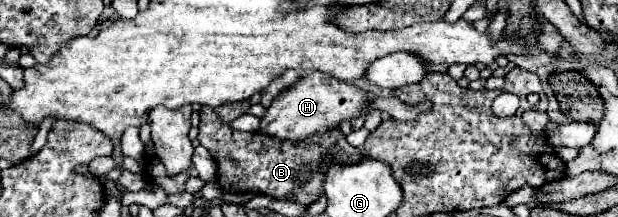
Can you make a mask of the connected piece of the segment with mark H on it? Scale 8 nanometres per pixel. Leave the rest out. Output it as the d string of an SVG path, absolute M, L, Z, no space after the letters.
M315 71L311 75L301 77L295 85L291 85L289 89L281 91L271 105L265 109L261 123L259 123L259 131L265 135L271 135L275 139L307 139L309 135L317 133L317 131L327 131L329 127L337 127L343 119L351 119L359 113L367 113L369 105L367 105L367 93L343 83L339 79L333 79L321 71Z

